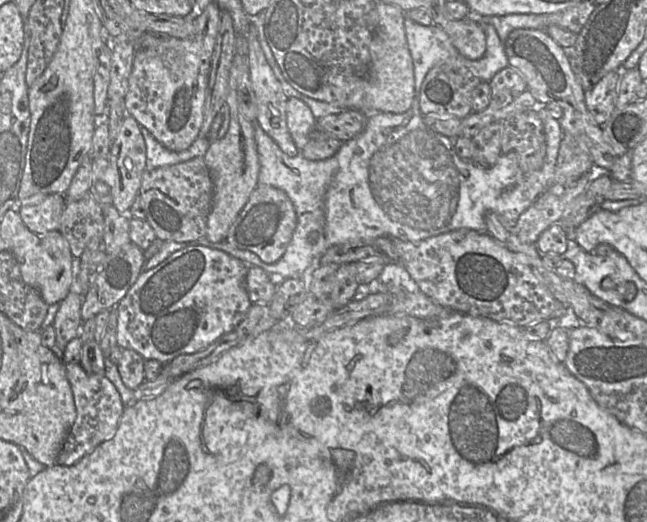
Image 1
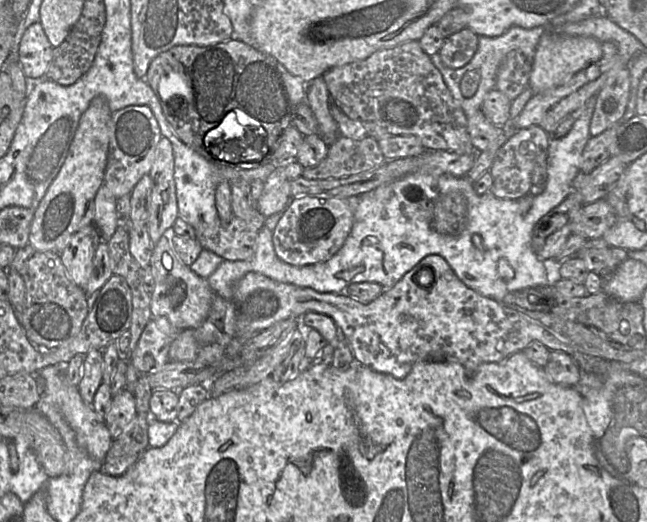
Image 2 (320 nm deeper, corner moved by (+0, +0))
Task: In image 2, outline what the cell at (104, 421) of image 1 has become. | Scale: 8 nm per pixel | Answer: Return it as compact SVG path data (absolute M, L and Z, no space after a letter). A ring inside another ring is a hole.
M139 374L134 388L136 416L125 430L113 439L100 468L102 473L113 477L124 475L150 448L148 425L153 418L150 411L152 392L148 375Z

